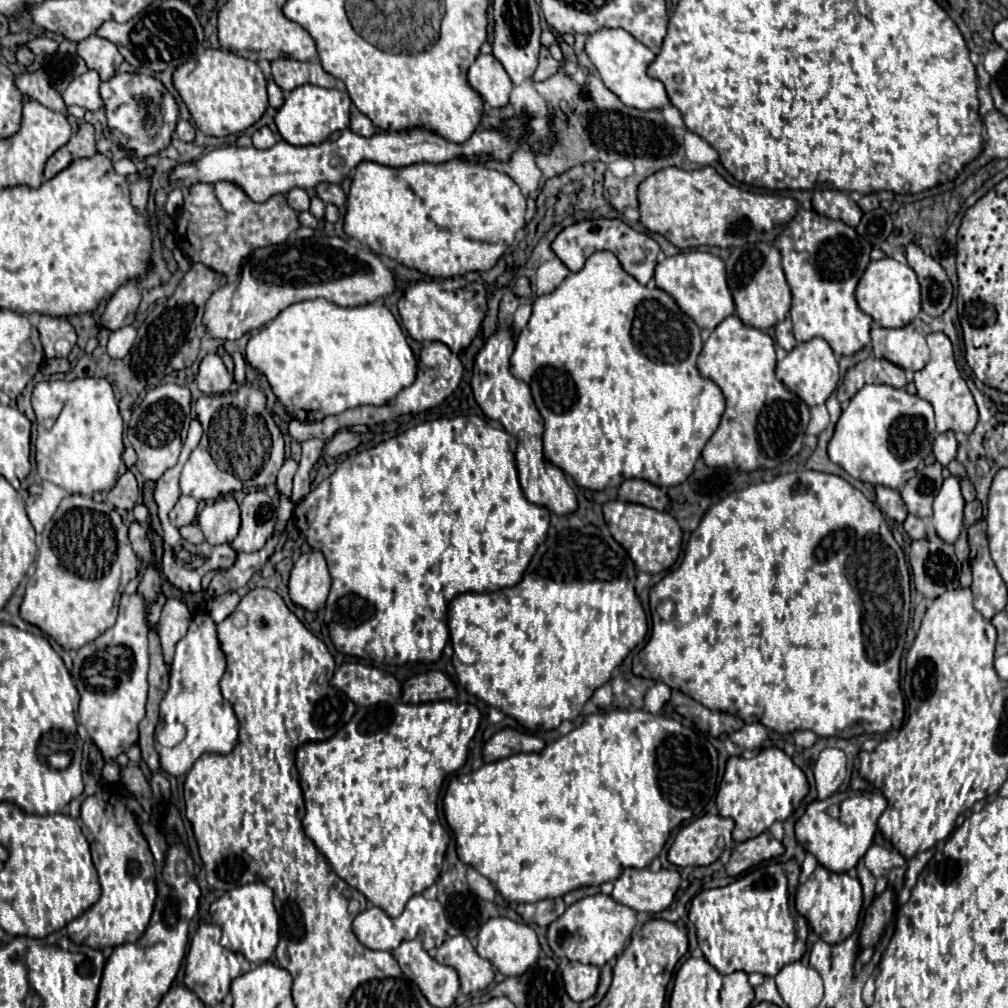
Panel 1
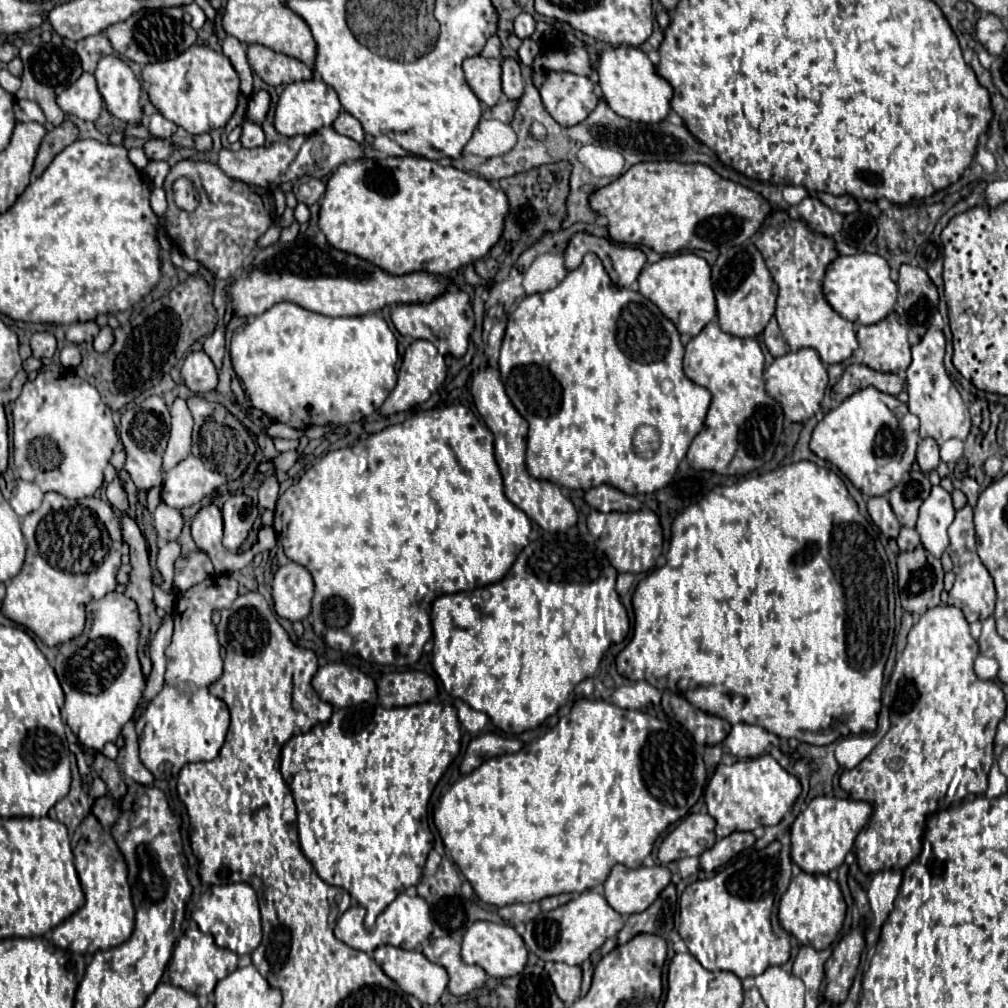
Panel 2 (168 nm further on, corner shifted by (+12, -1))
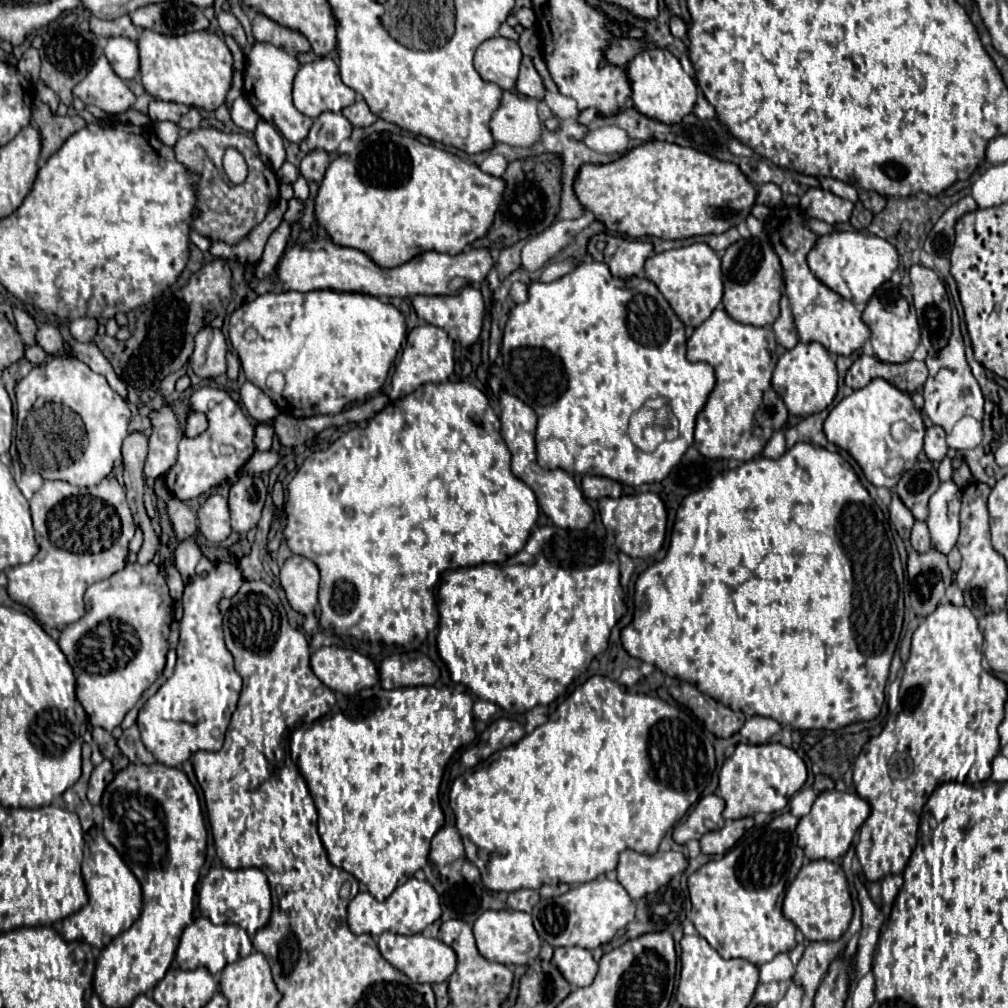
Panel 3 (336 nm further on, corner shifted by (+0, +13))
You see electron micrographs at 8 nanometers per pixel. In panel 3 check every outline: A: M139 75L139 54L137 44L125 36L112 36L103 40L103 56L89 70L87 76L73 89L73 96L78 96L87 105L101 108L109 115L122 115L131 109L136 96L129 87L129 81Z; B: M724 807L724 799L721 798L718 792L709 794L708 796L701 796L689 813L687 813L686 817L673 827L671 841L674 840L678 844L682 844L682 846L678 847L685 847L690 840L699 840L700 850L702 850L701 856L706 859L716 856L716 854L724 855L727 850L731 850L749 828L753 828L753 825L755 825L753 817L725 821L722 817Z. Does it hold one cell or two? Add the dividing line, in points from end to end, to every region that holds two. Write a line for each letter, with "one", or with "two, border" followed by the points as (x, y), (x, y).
A: two, border (104, 54), (111, 67), (127, 82)
B: two, border (725, 821), (723, 826), (706, 831), (699, 839)

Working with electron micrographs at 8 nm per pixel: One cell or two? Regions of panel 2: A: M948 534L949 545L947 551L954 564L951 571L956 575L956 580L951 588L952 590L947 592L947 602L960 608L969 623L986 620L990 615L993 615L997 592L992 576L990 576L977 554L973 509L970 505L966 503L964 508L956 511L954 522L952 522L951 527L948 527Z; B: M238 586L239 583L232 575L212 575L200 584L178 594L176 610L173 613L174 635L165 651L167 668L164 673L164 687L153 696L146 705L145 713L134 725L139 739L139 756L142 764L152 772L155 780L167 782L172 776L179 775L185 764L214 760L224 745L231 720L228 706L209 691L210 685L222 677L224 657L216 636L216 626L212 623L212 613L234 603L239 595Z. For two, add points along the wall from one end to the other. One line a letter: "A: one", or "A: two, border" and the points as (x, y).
A: one
B: one

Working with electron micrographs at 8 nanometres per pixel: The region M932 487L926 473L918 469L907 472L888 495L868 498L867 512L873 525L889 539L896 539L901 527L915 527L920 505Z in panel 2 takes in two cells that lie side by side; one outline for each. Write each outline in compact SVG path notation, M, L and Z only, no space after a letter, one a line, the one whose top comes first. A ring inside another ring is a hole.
M914 469L907 472L893 490L886 495L901 527L915 527L920 505L928 498L932 483L926 473Z
M872 496L868 498L867 502L867 512L873 521L873 525L878 527L880 533L883 533L887 538L896 539L901 525L887 497Z

